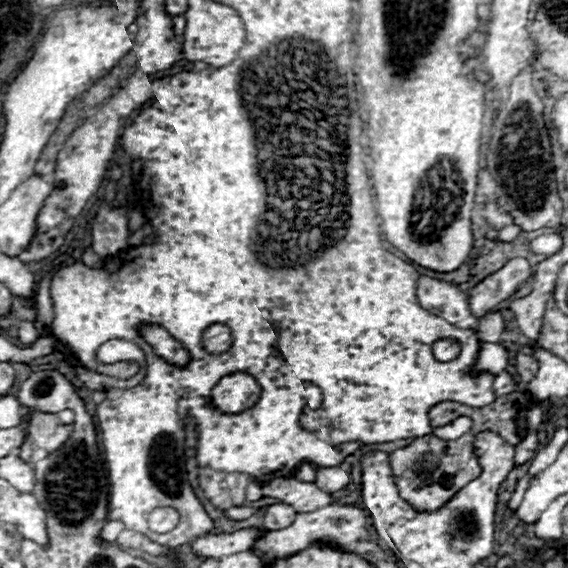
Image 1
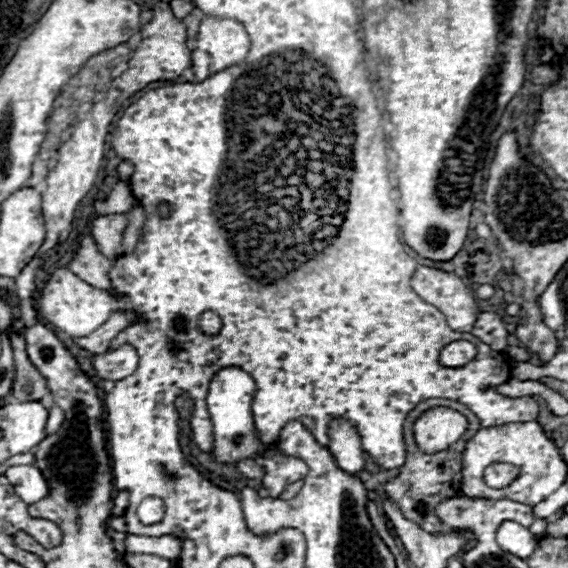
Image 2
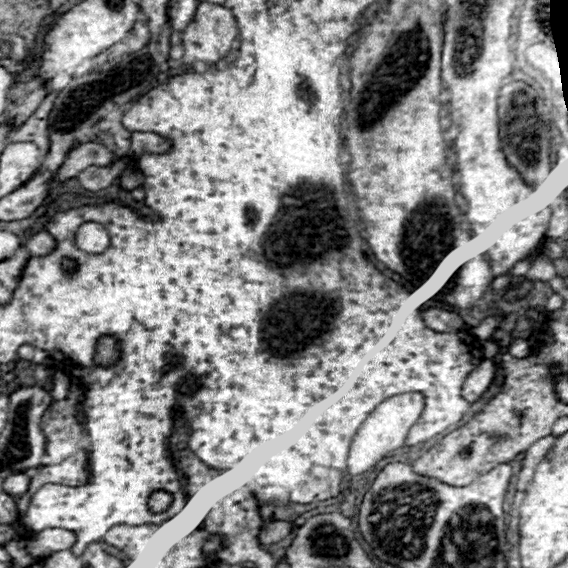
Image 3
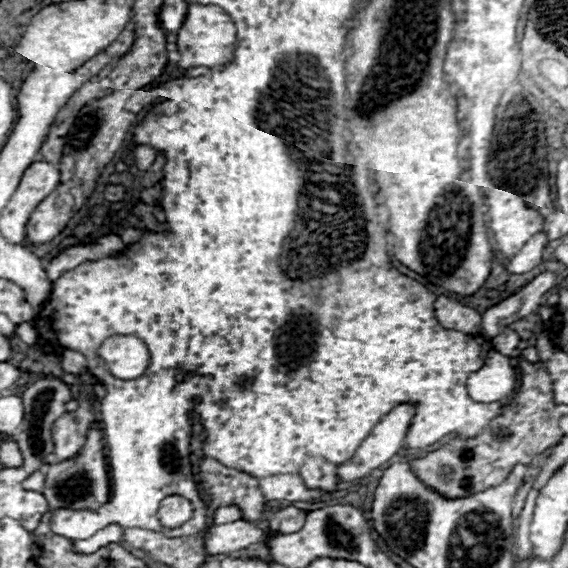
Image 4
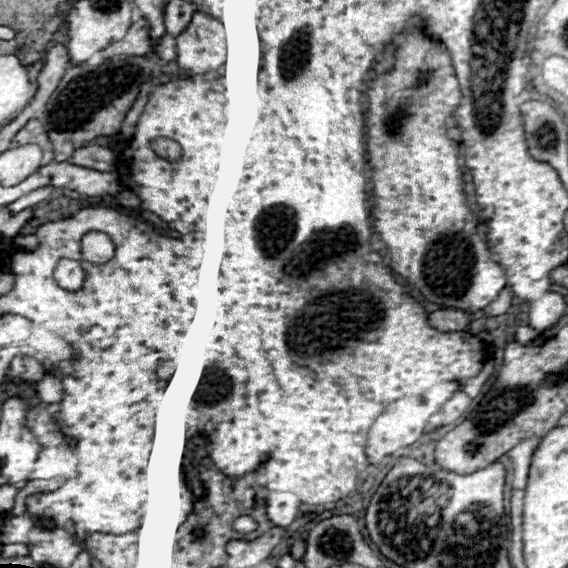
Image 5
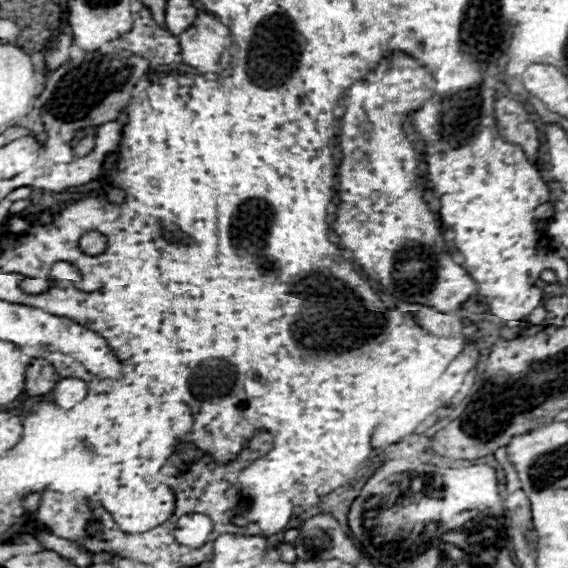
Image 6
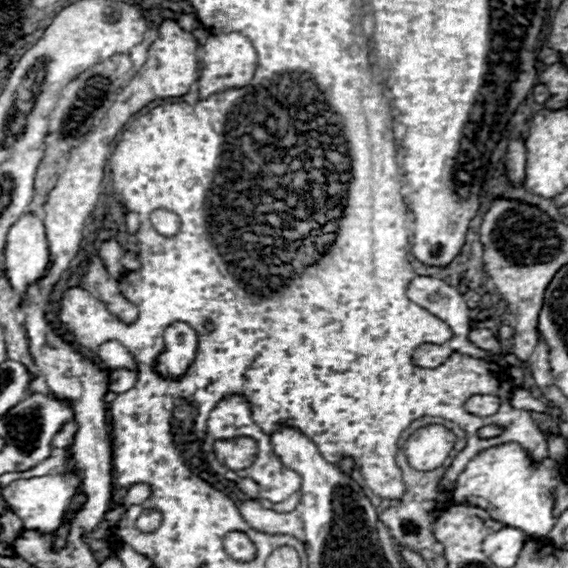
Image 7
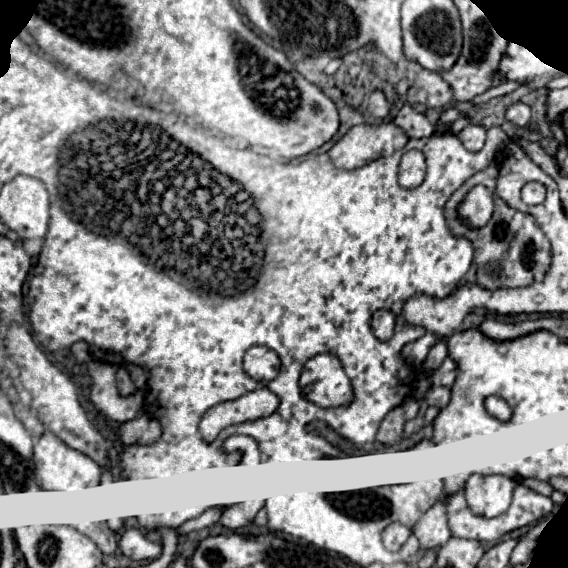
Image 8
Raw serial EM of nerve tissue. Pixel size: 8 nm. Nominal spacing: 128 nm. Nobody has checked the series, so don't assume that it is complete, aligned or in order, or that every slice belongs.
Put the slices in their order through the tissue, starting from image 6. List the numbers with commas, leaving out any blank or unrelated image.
6, 5, 3, 4, 1, 8, 2, 7

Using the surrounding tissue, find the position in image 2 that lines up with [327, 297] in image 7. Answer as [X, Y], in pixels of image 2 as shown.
[325, 281]

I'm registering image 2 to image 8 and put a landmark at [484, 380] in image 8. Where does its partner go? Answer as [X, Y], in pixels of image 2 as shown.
[311, 527]

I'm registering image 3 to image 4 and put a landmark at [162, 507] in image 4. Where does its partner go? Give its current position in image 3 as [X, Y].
[145, 497]

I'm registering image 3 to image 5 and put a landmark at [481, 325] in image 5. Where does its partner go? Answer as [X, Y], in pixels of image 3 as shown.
[469, 328]

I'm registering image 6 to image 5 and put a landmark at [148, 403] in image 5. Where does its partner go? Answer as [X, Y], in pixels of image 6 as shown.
[167, 403]

